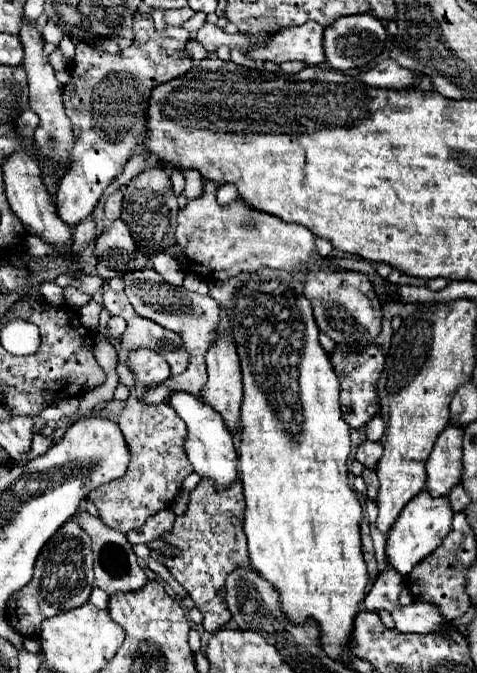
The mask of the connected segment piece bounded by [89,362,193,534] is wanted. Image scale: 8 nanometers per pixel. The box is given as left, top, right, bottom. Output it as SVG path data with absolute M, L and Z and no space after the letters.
M119 362L117 374L119 380L129 386L129 400L119 416L119 428L129 446L131 460L125 476L91 490L89 500L95 502L95 506L99 508L99 518L107 526L127 534L133 528L141 528L149 516L173 504L175 496L181 492L183 480L193 472L193 466L185 452L187 426L177 416L177 412L167 402L161 402L157 406L145 406L143 402L137 402L133 388L135 380L131 378L133 374L127 364Z

